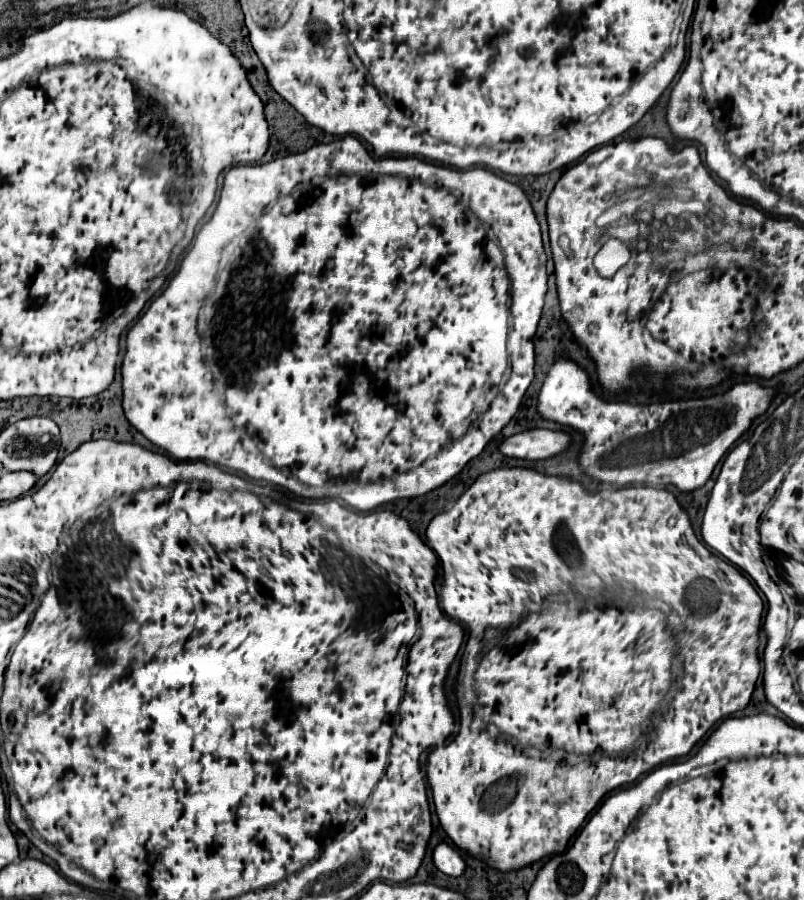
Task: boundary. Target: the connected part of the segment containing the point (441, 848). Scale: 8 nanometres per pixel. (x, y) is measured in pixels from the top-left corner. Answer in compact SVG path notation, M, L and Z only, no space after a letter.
M439 844L433 850L433 864L447 876L461 876L465 870L465 860L459 850L451 848L449 844Z

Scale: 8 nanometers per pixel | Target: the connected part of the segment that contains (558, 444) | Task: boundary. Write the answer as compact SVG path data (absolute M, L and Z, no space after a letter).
M533 428L507 438L501 444L501 452L509 458L547 460L551 456L565 452L571 446L571 440L571 434L565 430Z

